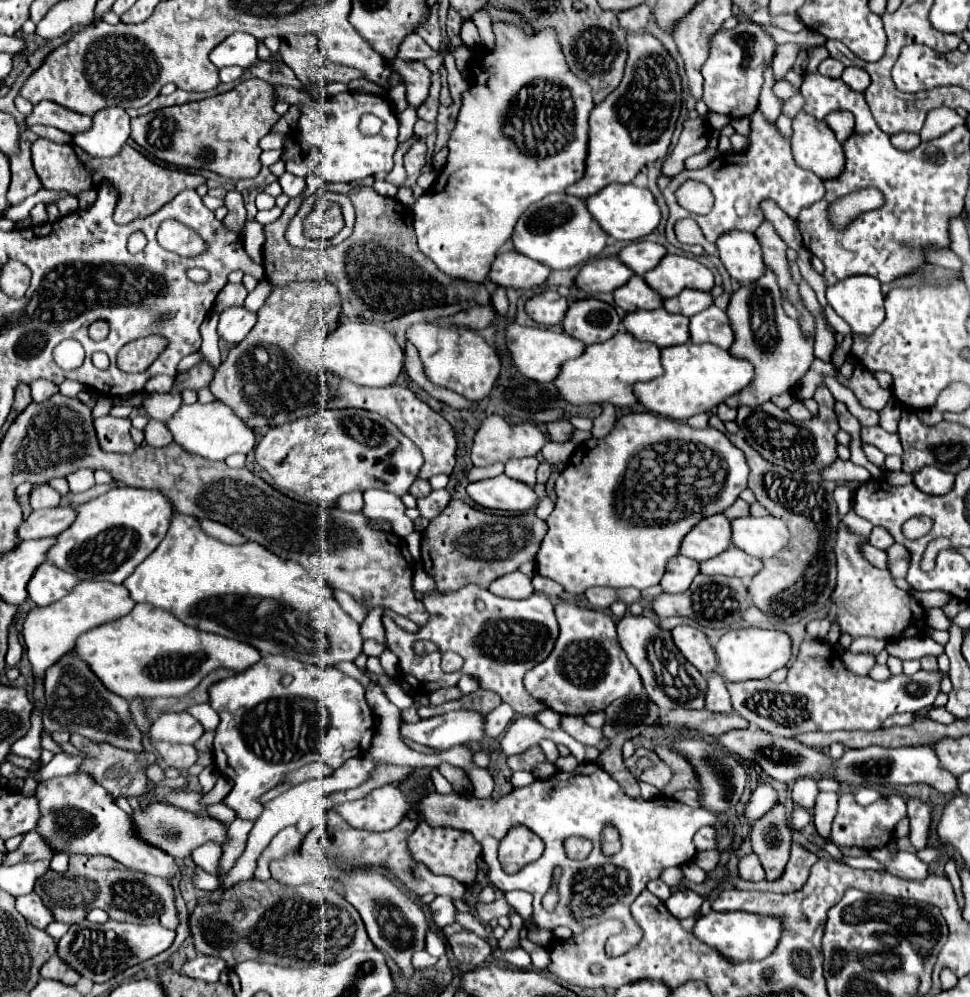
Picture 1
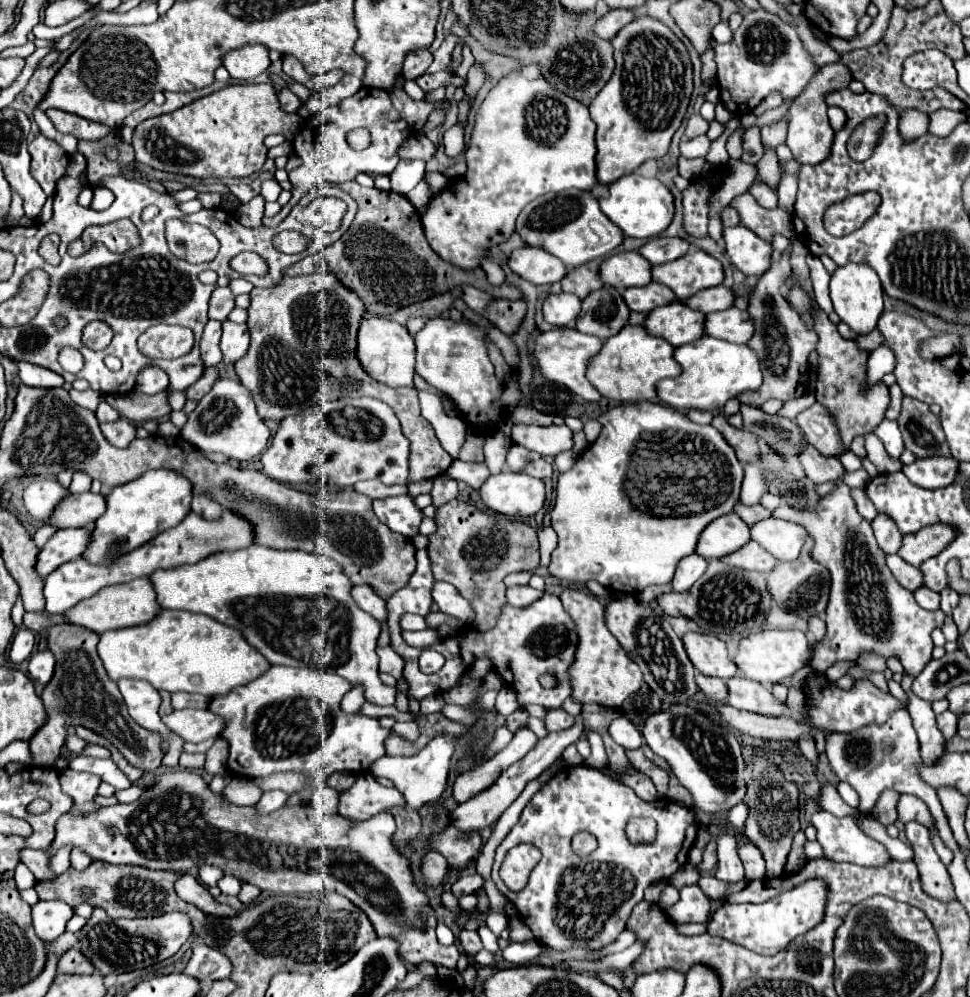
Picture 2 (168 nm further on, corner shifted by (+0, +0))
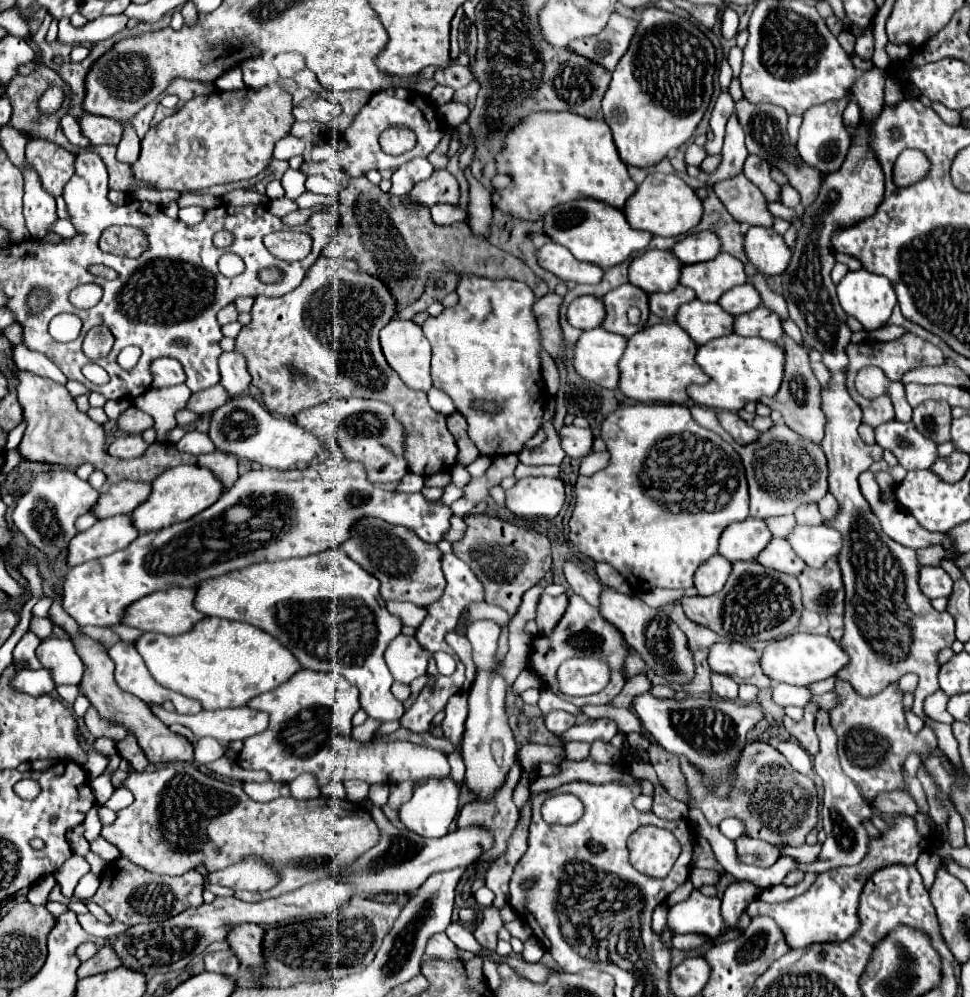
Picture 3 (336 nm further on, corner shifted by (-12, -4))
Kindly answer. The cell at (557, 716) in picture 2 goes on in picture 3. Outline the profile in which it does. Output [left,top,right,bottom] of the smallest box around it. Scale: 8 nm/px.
[545,711,575,735]

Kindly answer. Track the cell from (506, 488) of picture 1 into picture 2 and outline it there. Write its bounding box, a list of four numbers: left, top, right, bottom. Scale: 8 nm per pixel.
[479,471,545,517]

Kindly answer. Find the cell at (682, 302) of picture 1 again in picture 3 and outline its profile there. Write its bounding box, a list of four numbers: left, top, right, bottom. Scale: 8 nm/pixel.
[719,285,761,315]

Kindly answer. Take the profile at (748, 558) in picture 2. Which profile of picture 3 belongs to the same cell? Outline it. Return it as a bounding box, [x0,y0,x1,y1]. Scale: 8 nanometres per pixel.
[757,537,807,575]

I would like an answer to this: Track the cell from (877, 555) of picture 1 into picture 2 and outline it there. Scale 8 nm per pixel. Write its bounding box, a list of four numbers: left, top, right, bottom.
[887,555,921,591]

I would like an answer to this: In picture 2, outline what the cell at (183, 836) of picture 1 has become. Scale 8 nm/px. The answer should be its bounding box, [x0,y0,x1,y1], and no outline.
[45,771,459,969]

